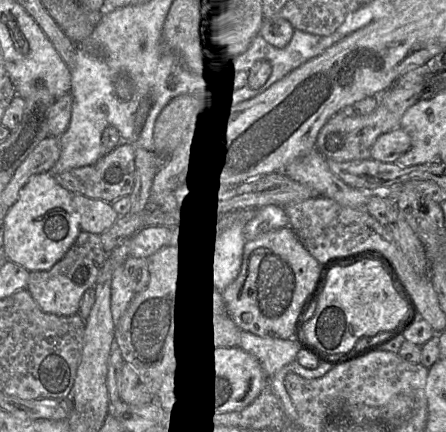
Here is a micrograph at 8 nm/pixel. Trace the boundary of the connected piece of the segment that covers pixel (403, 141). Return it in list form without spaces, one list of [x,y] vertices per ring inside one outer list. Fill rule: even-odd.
[[[398,127],[380,135],[371,147],[370,159],[381,162],[395,162],[409,150],[411,137]]]

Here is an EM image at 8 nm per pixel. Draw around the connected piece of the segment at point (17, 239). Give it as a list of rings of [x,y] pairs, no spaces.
[[[51,172],[36,174],[29,179],[7,212],[2,229],[2,249],[8,261],[28,272],[50,270],[70,249],[81,231],[72,194],[57,183]]]

